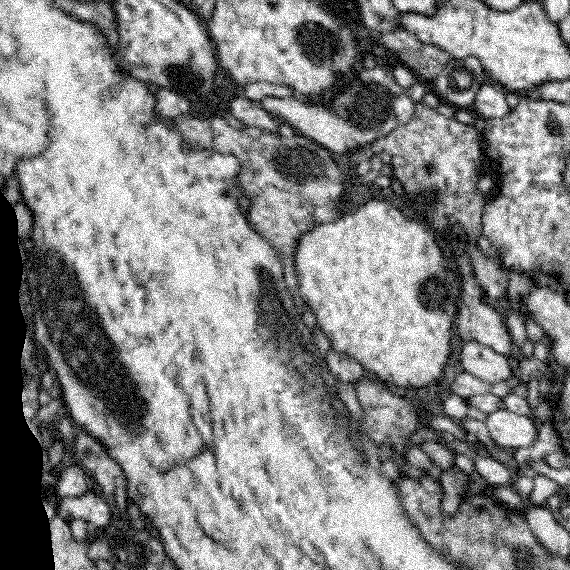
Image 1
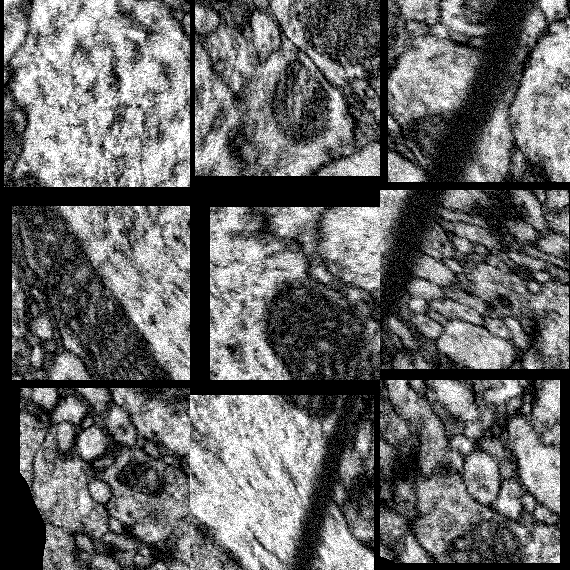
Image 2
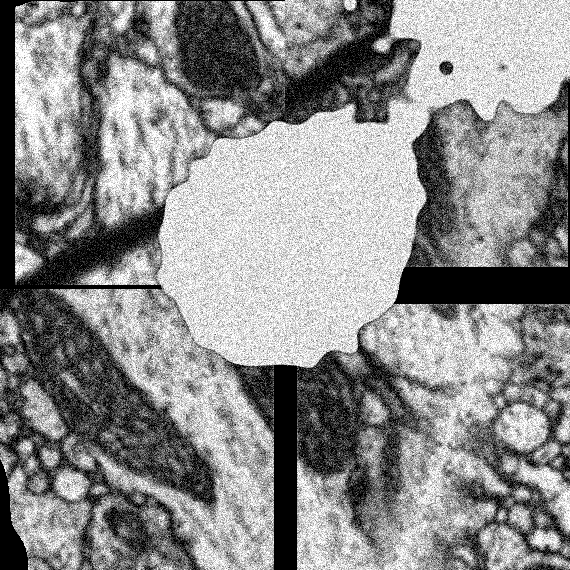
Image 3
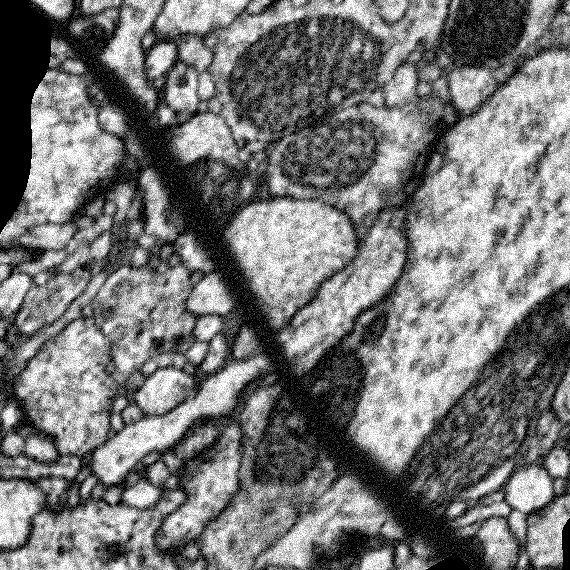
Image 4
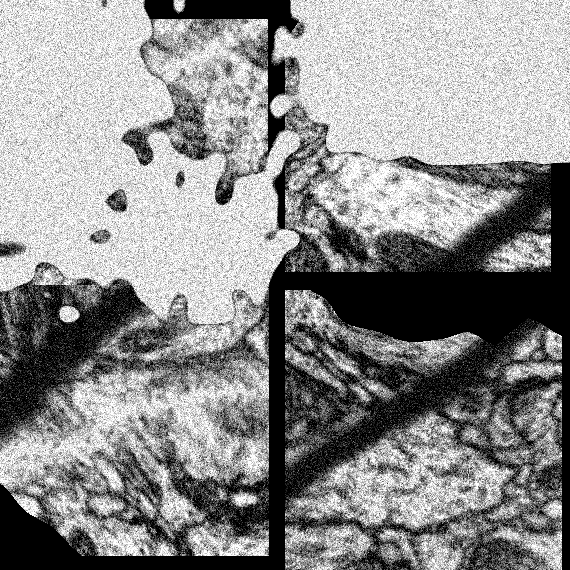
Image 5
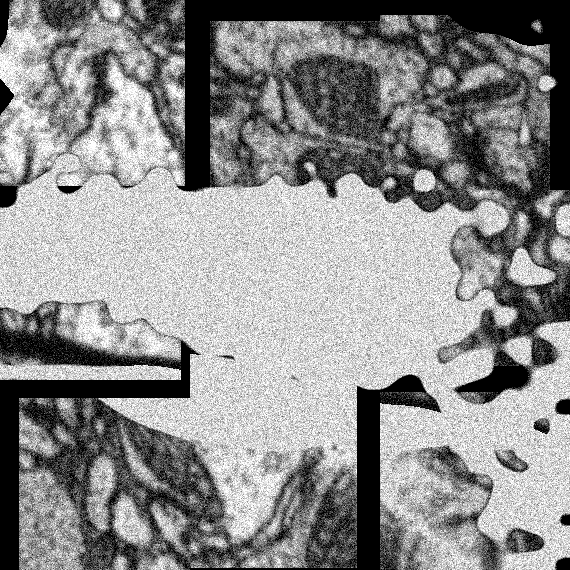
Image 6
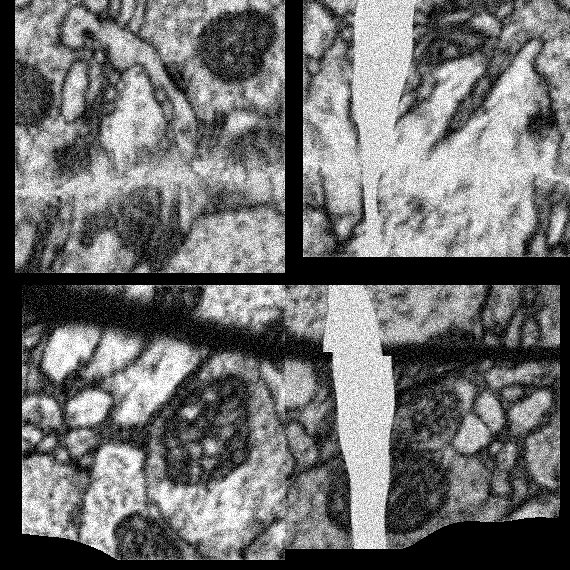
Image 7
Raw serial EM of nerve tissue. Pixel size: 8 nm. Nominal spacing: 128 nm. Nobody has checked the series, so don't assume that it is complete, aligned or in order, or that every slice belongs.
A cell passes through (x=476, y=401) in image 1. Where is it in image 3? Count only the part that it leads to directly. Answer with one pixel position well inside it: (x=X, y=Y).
(x=529, y=394)

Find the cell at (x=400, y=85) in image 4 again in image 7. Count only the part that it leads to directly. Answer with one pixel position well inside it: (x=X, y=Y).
(x=318, y=26)

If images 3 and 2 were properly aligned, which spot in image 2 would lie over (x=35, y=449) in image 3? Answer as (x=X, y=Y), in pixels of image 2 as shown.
(x=69, y=411)

